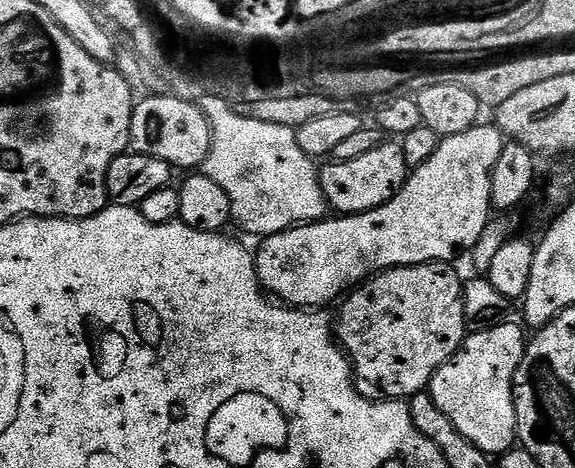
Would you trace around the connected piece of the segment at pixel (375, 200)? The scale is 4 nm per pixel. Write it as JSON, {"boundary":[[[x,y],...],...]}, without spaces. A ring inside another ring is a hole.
{"boundary":[[[382,143],[376,145],[367,155],[350,161],[333,161],[322,164],[319,169],[321,190],[325,196],[326,206],[341,215],[366,213],[375,207],[387,204],[405,185],[405,179],[411,170],[403,159],[400,144]]]}

